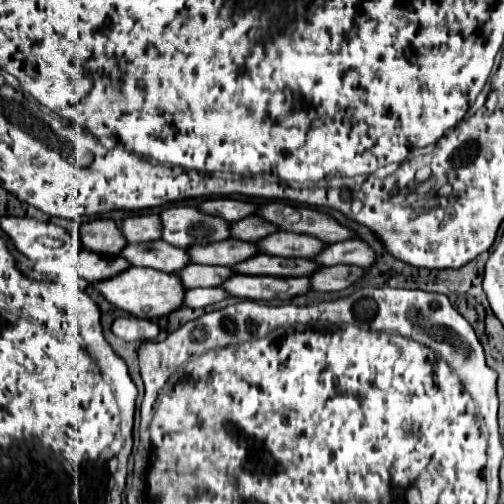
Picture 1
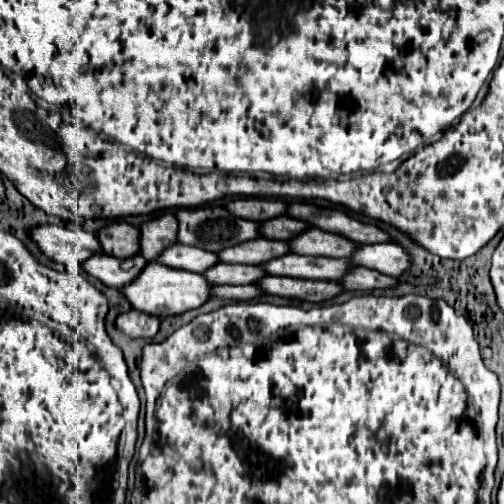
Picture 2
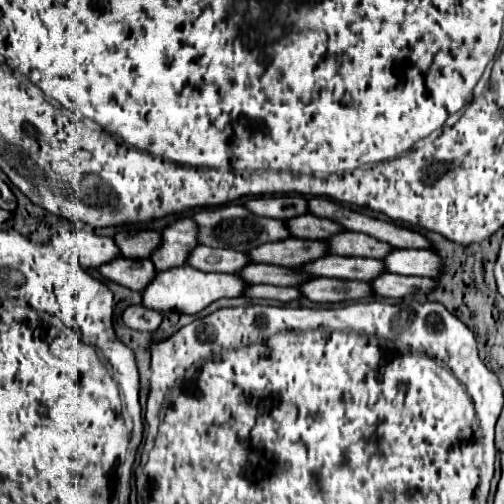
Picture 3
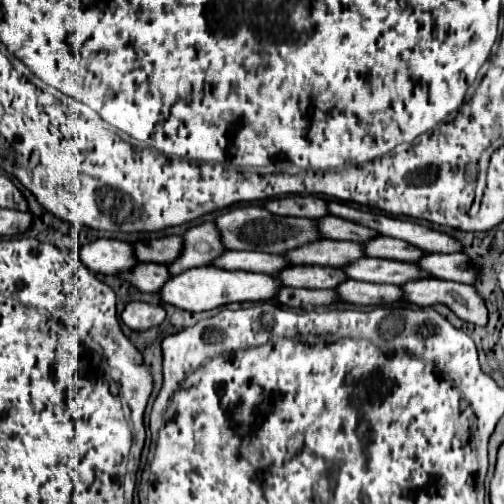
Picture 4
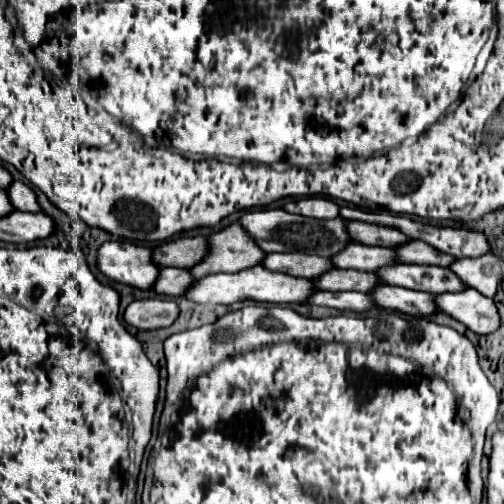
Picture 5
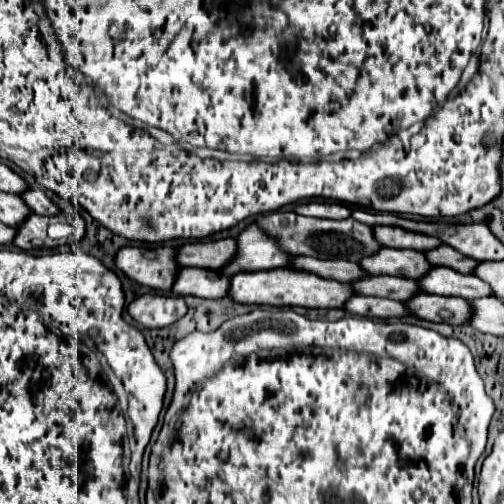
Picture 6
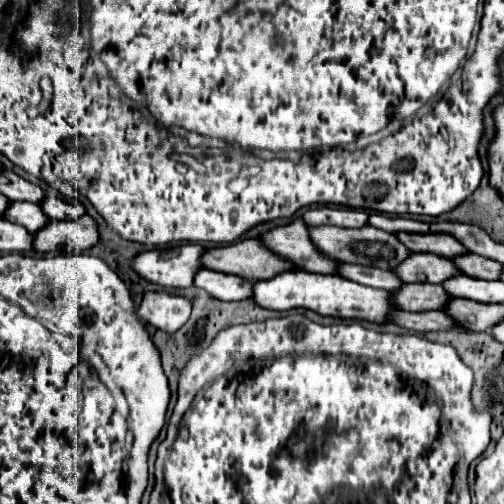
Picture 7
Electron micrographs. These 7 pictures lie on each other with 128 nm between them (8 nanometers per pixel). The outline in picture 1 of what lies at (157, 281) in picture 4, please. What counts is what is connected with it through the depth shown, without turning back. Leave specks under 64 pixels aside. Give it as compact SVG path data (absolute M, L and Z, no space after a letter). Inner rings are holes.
M82 250L76 260L76 272L80 278L96 284L130 268L130 262L122 256L102 256L90 250Z

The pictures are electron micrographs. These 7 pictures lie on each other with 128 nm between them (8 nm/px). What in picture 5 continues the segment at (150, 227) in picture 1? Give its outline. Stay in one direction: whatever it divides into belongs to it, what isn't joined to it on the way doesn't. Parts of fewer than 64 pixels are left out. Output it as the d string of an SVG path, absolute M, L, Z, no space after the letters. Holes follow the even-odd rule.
M232 224L212 236L208 236L208 256L190 272L196 278L218 272L240 272L252 268L264 260L266 252L254 242L254 238L240 226Z

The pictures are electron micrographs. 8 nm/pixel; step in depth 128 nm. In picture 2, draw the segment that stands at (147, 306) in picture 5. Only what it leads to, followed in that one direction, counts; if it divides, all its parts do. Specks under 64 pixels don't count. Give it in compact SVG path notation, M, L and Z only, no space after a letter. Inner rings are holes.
M130 310L116 318L116 326L132 338L154 338L160 326L160 318L138 310Z

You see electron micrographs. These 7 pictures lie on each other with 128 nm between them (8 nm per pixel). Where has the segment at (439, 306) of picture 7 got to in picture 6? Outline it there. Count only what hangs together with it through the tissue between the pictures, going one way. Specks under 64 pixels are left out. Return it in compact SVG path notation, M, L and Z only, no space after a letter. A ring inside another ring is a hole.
M366 276L364 280L358 280L352 286L358 294L390 298L396 302L408 302L422 292L416 280L396 276Z

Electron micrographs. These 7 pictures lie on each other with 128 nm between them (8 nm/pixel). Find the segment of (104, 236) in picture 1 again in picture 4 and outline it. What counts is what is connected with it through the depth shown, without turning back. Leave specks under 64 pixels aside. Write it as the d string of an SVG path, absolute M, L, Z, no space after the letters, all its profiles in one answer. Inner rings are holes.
M162 236L134 244L134 254L140 262L172 264L182 254L182 236Z

